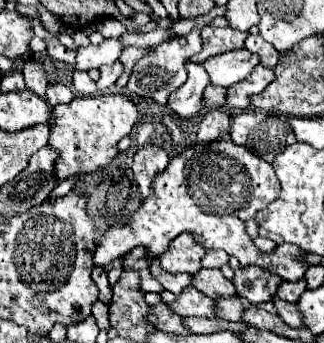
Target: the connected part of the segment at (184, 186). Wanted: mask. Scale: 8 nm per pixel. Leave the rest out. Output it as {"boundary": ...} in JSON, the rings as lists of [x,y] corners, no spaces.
{"boundary":[[[230,137],[214,143],[196,143],[176,155],[154,179],[154,197],[144,201],[126,225],[114,225],[100,237],[94,251],[94,263],[106,267],[138,245],[146,247],[150,255],[162,255],[176,235],[188,231],[194,235],[196,243],[206,249],[226,251],[236,257],[242,267],[258,265],[280,275],[284,281],[298,281],[308,269],[306,263],[302,263],[304,251],[297,245],[285,243],[270,253],[262,253],[254,247],[244,227],[258,209],[278,197],[278,191],[280,187],[272,165],[246,151],[246,147],[234,145]]]}

